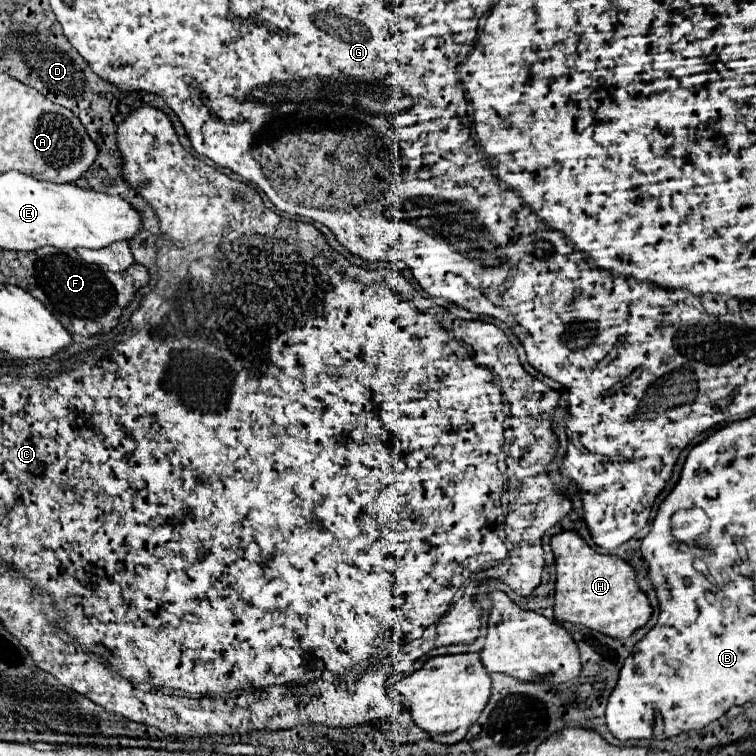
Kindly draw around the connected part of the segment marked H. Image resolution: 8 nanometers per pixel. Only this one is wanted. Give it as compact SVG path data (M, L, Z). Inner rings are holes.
M576 530L554 534L550 548L556 558L554 618L558 622L582 624L612 638L628 638L650 620L650 600L640 590L636 570L626 560L594 552Z

